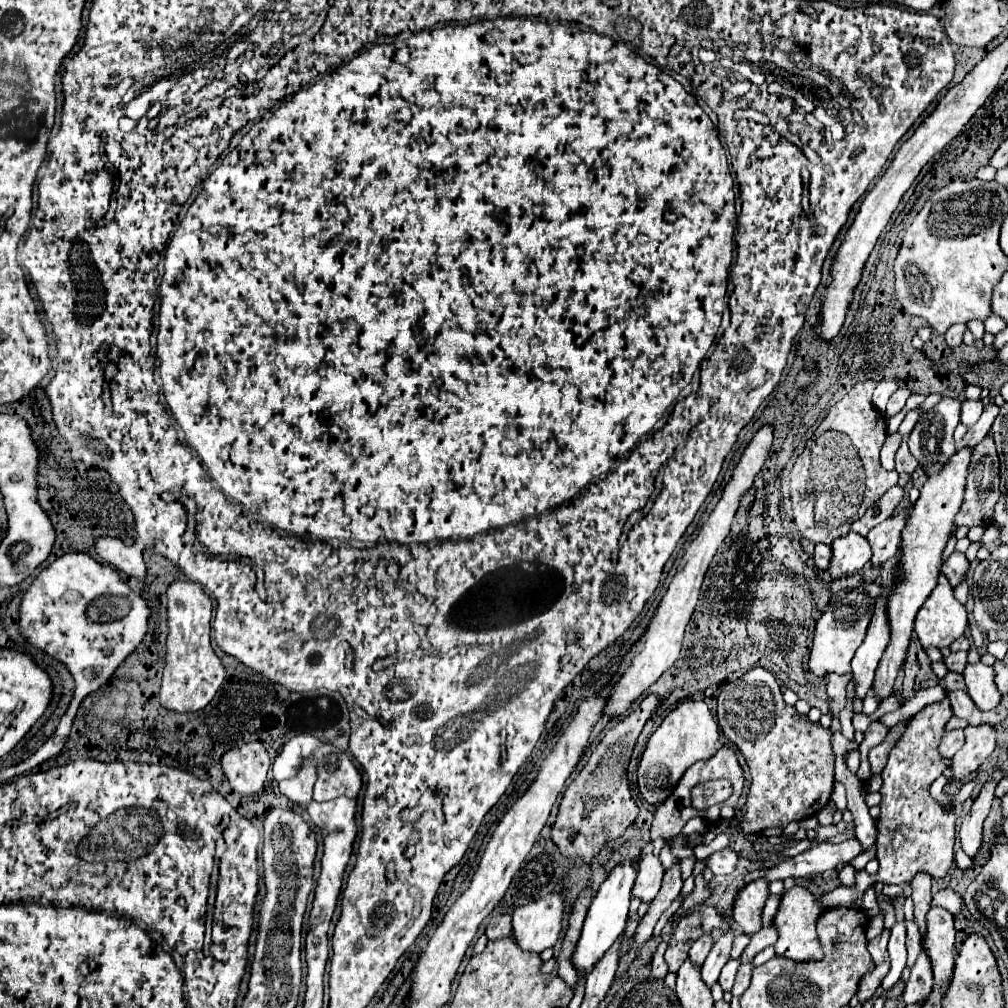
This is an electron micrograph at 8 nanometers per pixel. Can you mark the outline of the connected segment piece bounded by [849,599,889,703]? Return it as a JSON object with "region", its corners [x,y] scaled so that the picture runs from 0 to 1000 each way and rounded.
{"region":[[[872,594],[872,606],[868,606],[868,614],[864,614],[860,632],[850,644],[846,656],[844,656],[844,668],[846,668],[846,693],[842,697],[848,697],[850,693],[858,693],[858,689],[864,684],[866,668],[870,664],[870,658],[882,638],[882,626],[880,626],[880,612],[876,610],[876,594]]]}

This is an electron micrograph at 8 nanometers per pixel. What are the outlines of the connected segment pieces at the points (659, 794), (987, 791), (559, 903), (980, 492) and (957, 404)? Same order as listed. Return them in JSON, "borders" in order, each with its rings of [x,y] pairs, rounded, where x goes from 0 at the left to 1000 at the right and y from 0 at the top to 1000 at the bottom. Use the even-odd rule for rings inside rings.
{"borders":[[[[678,695],[674,697],[646,729],[640,747],[634,757],[634,785],[636,791],[650,799],[656,793],[662,793],[676,769],[695,753],[709,749],[709,737],[713,733],[713,719],[709,717],[699,695]]],[[[977,775],[969,793],[965,795],[963,805],[957,809],[953,822],[951,822],[951,832],[953,832],[953,840],[955,844],[965,850],[971,840],[973,840],[973,826],[975,826],[975,814],[983,803],[983,795],[985,795],[985,787],[987,787],[989,775]]],[[[551,884],[539,892],[517,898],[509,904],[509,928],[521,943],[541,943],[549,939],[559,922],[561,884]]],[[[979,432],[969,443],[965,443],[961,471],[959,471],[959,479],[957,479],[957,495],[955,495],[951,509],[947,511],[947,519],[959,521],[959,523],[965,523],[965,521],[979,523],[983,519],[983,507],[985,507],[989,495],[991,495],[991,451],[989,451],[985,434]]],[[[936,394],[926,406],[922,406],[920,410],[916,410],[908,422],[908,426],[904,428],[900,439],[902,439],[902,447],[906,449],[906,453],[912,457],[914,465],[920,471],[932,469],[939,457],[949,449],[947,438],[945,438],[945,428],[951,422],[951,406],[953,406],[953,398],[951,396],[943,396],[943,394]]]]}

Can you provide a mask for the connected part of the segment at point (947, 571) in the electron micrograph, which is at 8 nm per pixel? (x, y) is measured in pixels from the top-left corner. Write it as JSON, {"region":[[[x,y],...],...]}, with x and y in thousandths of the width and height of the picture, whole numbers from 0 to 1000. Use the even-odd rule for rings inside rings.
{"region":[[[945,547],[945,549],[938,555],[938,559],[936,559],[936,563],[934,563],[934,568],[936,568],[936,570],[941,574],[941,578],[947,582],[947,580],[959,570],[959,564],[961,564],[961,557],[959,557],[957,549]]]}

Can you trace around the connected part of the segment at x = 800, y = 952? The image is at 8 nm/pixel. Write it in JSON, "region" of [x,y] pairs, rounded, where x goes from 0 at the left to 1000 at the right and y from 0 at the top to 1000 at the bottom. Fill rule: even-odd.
{"region":[[[789,878],[783,884],[779,884],[775,888],[773,904],[769,908],[769,922],[773,926],[773,932],[769,936],[769,945],[773,949],[787,951],[787,953],[813,953],[816,949],[816,943],[809,926],[809,914],[816,906],[816,902],[818,900],[813,898],[811,892],[799,880]]]}

